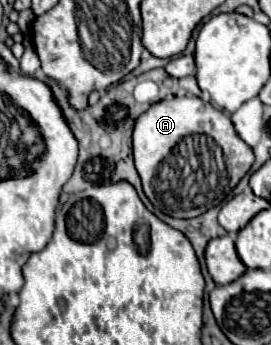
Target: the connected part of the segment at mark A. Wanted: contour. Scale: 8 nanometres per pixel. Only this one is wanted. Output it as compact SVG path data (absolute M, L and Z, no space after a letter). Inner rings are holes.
M194 95L172 97L172 99L168 97L150 105L150 109L142 113L136 121L132 133L132 151L148 199L162 213L180 219L198 217L208 209L220 205L224 199L228 199L232 189L238 185L238 181L248 173L248 169L254 163L254 153L236 135L230 115L224 113L222 109L216 109L212 103L204 103L200 97ZM192 135L206 135L206 139L210 139L206 149L208 161L200 161L198 167L192 169L192 181L190 177L186 181L186 175L180 167L162 169L162 165L166 157L172 155L172 149L184 137L192 137Z

